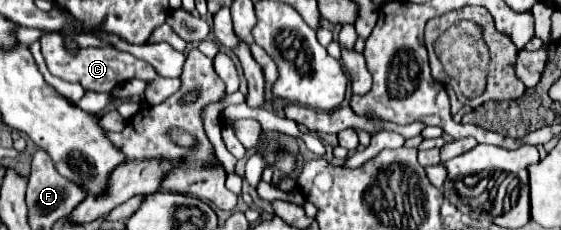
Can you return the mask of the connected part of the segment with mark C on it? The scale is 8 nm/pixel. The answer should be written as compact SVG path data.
M47 34L41 40L41 52L47 64L47 70L65 80L65 82L77 82L81 84L85 90L93 90L93 92L111 92L117 84L127 82L131 78L141 78L141 80L149 80L151 84L147 86L147 104L159 104L163 102L167 96L175 94L181 88L181 80L177 78L161 78L155 68L143 60L137 60L135 56L127 54L127 52L119 52L113 48L77 48L77 50L69 50L61 36L57 34Z

